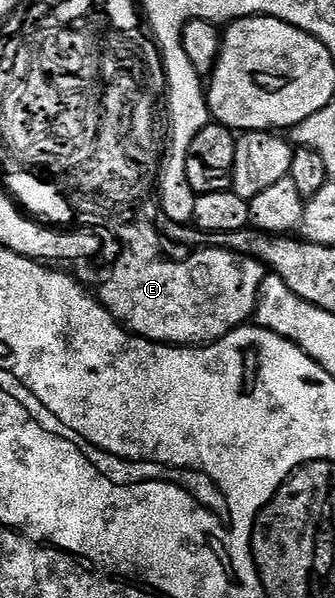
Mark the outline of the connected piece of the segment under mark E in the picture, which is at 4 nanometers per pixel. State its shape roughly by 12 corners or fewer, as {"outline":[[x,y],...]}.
{"outline":[[137,234],[101,305],[148,342],[193,348],[254,317],[267,273],[230,250],[157,258]]}

